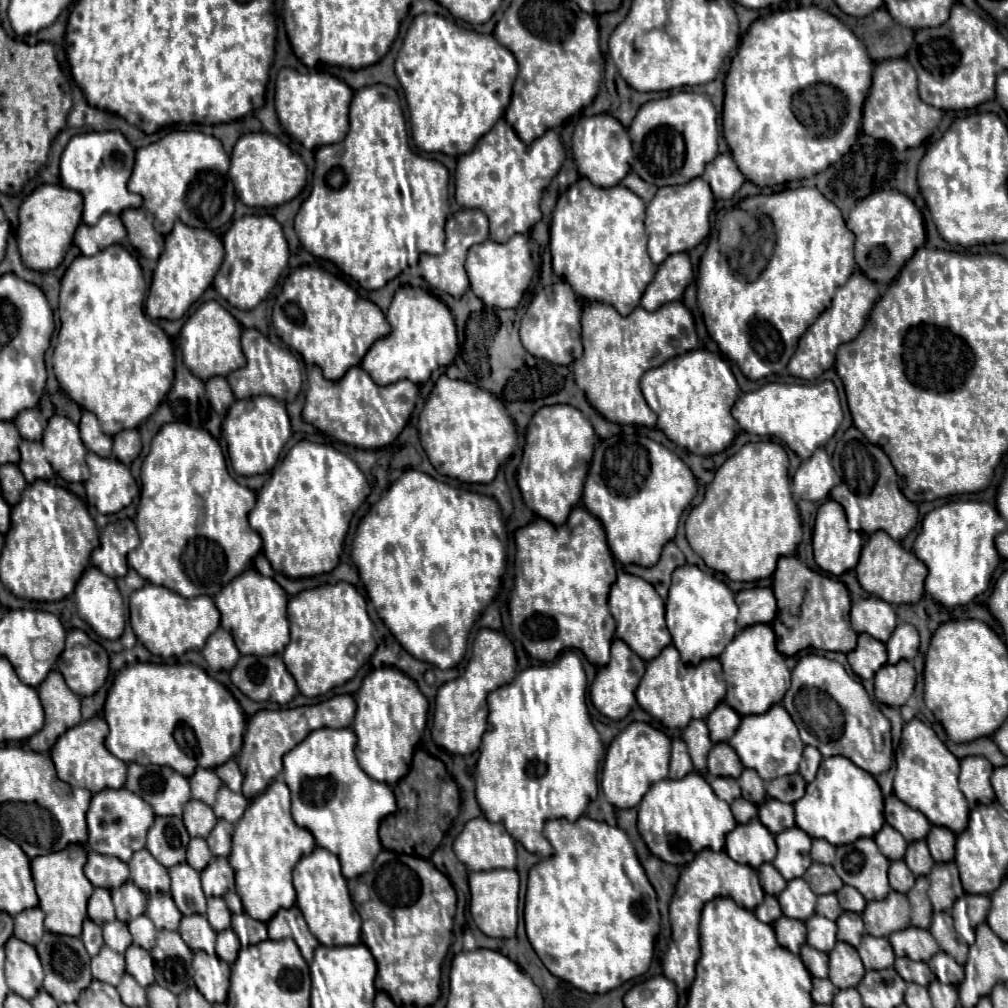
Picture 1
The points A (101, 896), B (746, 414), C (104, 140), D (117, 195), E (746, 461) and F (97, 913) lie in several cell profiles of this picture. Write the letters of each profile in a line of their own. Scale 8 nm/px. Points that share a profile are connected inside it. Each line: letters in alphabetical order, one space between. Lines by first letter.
A F
B
C D
E

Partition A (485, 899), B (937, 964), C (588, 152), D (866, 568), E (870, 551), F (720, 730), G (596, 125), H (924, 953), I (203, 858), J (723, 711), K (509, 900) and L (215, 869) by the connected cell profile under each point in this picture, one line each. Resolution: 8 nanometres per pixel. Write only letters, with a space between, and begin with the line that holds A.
A K
B
C G
D E
F J
H
I
L

